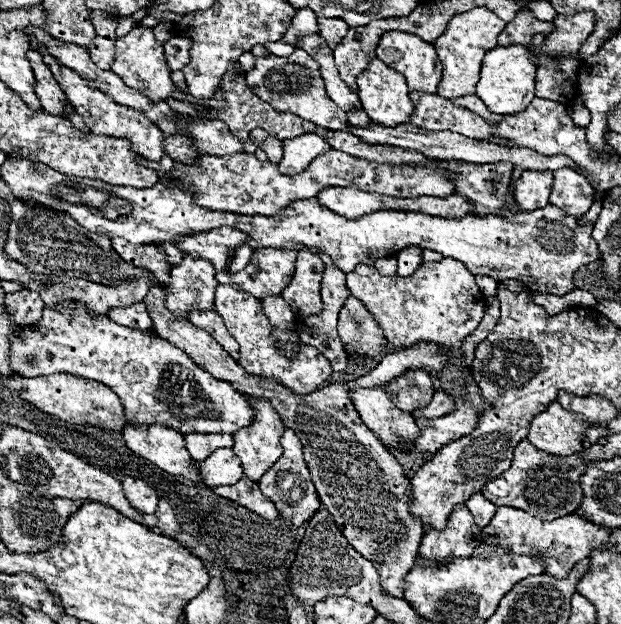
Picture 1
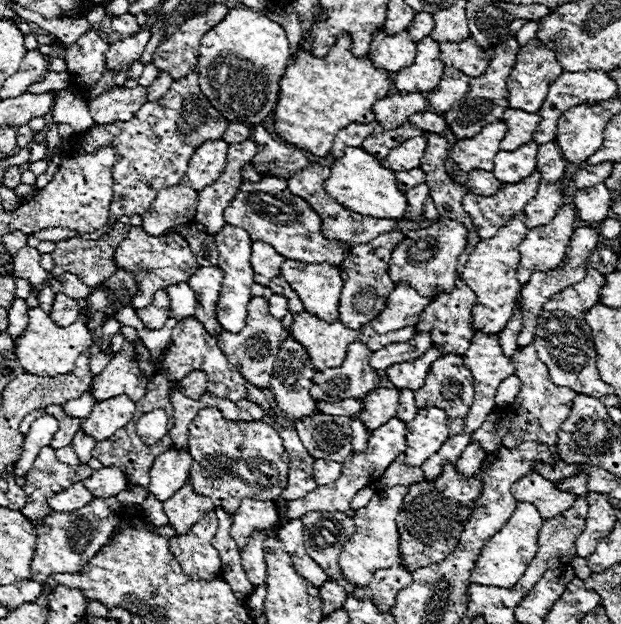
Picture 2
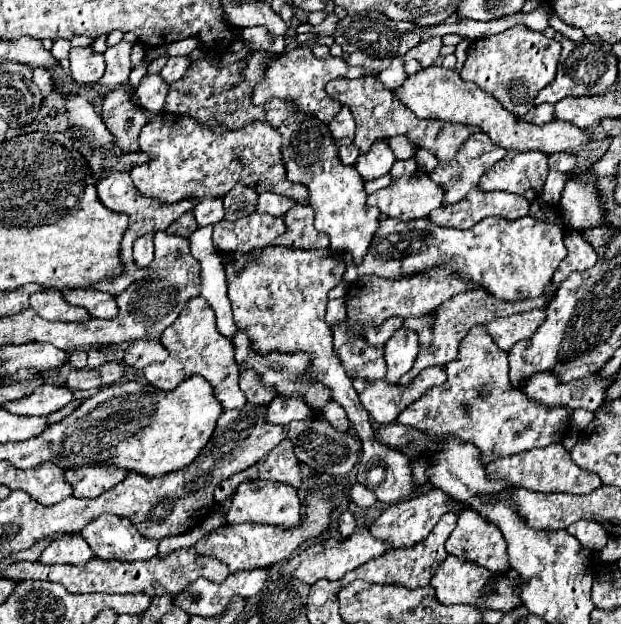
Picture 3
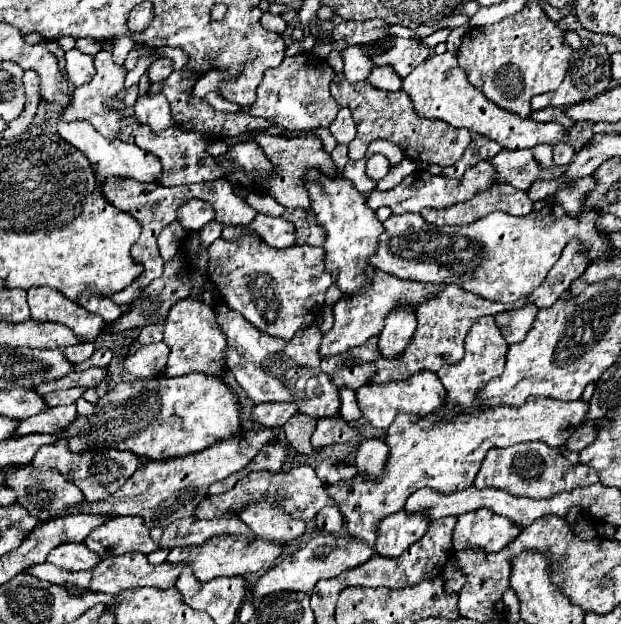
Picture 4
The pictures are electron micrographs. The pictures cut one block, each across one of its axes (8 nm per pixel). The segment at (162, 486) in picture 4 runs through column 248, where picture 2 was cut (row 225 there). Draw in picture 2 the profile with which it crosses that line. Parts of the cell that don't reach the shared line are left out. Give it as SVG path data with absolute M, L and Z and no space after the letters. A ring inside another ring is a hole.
M438 220L428 228L412 230L406 234L406 240L392 252L390 258L390 278L394 282L408 282L422 296L436 292L450 292L456 280L456 258L466 248L466 228L456 220Z

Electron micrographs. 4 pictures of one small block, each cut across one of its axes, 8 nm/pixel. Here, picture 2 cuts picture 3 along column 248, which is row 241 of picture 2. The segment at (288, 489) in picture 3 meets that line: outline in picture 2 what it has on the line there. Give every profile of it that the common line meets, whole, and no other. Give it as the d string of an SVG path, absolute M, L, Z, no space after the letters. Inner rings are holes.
M522 212L520 216L514 216L514 220L506 224L506 228L500 228L498 236L490 240L480 240L462 272L462 280L470 284L470 288L478 294L478 304L474 306L474 318L472 318L476 330L482 330L488 334L502 332L514 314L516 300L522 288L522 284L518 282L518 266L520 266L518 246L530 232L530 228L524 224L526 222L524 218L526 216Z

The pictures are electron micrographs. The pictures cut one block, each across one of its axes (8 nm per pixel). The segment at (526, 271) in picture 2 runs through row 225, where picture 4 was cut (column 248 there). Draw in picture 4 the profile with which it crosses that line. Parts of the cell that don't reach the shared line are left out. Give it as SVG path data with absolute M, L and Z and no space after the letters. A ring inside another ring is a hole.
M216 536L208 540L202 546L186 546L186 548L174 548L168 554L168 560L174 564L186 564L192 568L194 576L202 582L208 582L218 576L246 576L260 570L266 570L274 564L274 560L282 554L282 548L266 542L262 538L256 538L256 542L248 542L246 538L236 536Z

